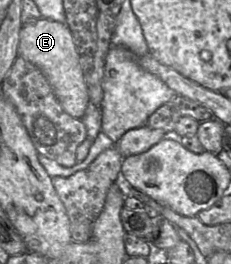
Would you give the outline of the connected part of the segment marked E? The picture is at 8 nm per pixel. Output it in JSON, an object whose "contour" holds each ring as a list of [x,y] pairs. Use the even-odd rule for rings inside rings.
{"contour":[[[41,17],[34,23],[22,25],[19,32],[18,56],[42,71],[67,114],[76,119],[84,115],[89,95],[73,36],[66,24]]]}

